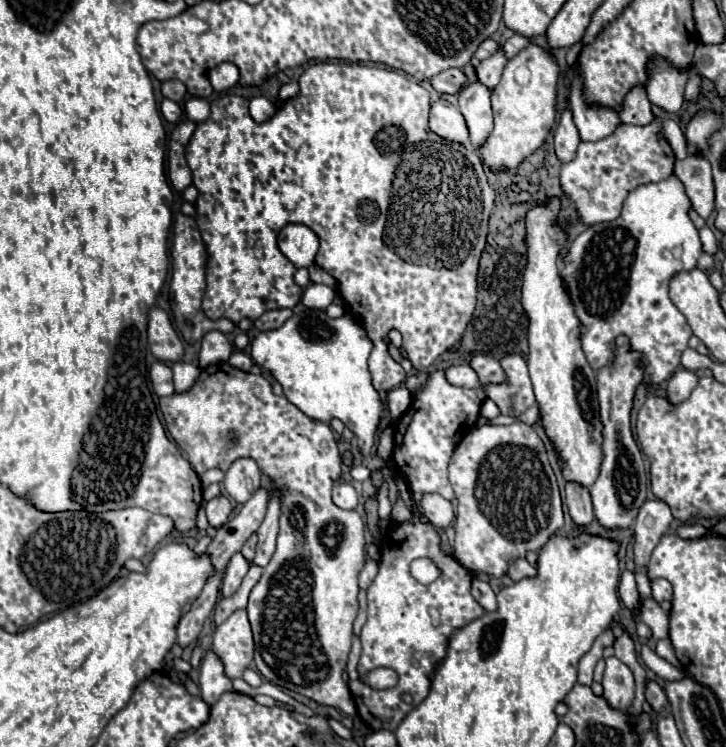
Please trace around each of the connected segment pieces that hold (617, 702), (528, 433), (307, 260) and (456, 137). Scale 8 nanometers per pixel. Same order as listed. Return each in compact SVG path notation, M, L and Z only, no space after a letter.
M607 658L607 668L603 676L603 698L615 710L627 710L635 698L633 672L619 658Z
M529 424L507 426L481 426L469 432L453 452L449 462L449 482L457 496L455 516L455 558L467 570L479 570L489 576L501 578L517 558L527 552L539 552L547 540L563 528L561 496L555 474L547 460L547 450L539 434Z
M287 224L279 232L279 250L297 266L309 268L319 250L317 234L303 224Z
M447 100L433 102L431 116L429 116L429 128L445 140L459 142L465 146L469 144L469 132L467 132L465 118L457 110L457 106L449 104Z

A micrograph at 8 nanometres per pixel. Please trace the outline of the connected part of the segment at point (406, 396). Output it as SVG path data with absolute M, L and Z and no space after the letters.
M399 386L399 388L393 388L389 392L389 410L391 410L391 418L397 420L403 416L403 410L409 408L409 402L411 402L411 392L405 388L405 386Z

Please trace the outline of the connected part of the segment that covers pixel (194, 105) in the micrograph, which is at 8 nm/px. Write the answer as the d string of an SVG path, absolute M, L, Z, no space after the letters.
M189 98L185 102L185 114L193 122L201 122L209 118L209 102L205 98Z

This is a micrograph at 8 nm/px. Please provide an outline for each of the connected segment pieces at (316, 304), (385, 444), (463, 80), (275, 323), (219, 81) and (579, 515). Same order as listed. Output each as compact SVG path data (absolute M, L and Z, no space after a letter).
M309 284L303 290L301 302L307 308L321 308L321 310L325 310L333 302L333 298L335 298L335 290L331 290L329 286L325 286L325 284Z
M385 428L381 434L379 434L379 444L377 444L377 452L383 460L387 460L391 456L391 450L393 450L393 430L391 428Z
M449 68L431 78L431 86L443 94L457 94L467 84L467 76L459 68Z
M269 310L265 312L261 318L255 320L255 328L265 332L265 330L275 330L279 326L285 324L285 320L289 320L293 316L291 310Z
M223 62L217 68L209 70L209 82L211 82L211 86L213 86L215 92L229 90L231 86L237 84L237 80L239 80L239 70L231 62Z
M567 484L567 508L575 526L589 526L593 522L593 504L587 488L577 488L577 484Z

